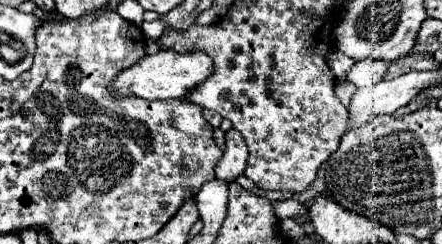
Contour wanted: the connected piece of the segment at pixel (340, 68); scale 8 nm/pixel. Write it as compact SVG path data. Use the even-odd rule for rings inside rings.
M333 50L329 56L327 56L327 64L329 68L333 70L333 74L337 76L337 80L345 80L347 78L347 72L351 70L351 66L355 64L349 56L345 56L341 50Z

